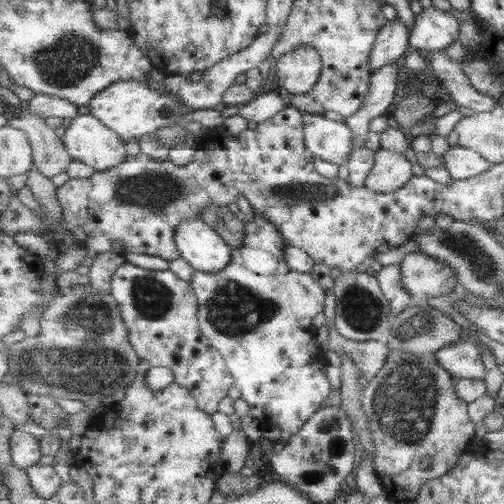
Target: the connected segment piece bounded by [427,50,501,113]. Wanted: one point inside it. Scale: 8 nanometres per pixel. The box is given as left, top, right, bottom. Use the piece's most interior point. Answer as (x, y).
(450, 73)

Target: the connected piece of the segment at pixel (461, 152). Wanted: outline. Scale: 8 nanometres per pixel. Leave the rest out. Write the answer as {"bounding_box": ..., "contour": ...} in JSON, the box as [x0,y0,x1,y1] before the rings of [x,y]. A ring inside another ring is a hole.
{"bounding_box":[444,147,493,180],"contour":[[[450,147],[444,154],[444,161],[445,168],[455,180],[480,176],[493,166],[479,152],[464,147]]]}

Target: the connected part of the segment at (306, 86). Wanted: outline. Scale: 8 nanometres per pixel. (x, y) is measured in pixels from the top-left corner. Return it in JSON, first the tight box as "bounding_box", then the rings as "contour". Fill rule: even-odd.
{"bounding_box":[275,44,324,94],"contour":[[[303,44],[278,59],[275,70],[279,84],[289,94],[310,94],[321,78],[324,67],[318,50],[309,44]]]}

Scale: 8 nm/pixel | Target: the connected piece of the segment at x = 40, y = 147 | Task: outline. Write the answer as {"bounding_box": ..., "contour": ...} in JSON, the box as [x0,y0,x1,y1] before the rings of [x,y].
{"bounding_box":[9,113,74,179],"contour":[[[28,113],[13,116],[9,126],[28,133],[32,142],[34,167],[40,174],[49,179],[61,173],[68,173],[69,166],[74,161],[64,145],[63,138],[47,126],[45,118]]]}

